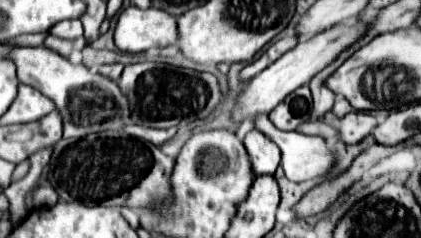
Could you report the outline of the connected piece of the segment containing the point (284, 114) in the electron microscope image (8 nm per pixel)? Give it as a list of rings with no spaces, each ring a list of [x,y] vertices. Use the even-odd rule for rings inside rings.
[[[297,90],[291,96],[287,96],[275,110],[271,110],[269,120],[279,128],[279,130],[295,130],[299,124],[309,120],[309,96],[305,92]]]

